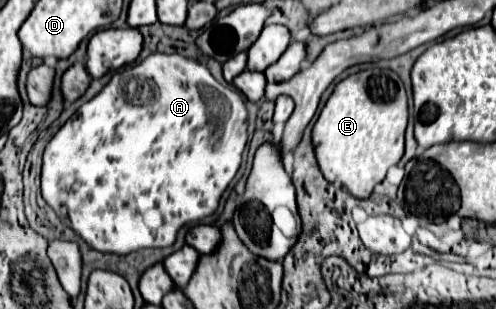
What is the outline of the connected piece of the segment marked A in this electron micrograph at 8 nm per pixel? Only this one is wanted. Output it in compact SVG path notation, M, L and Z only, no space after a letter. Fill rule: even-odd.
M152 53L142 63L122 69L120 73L112 75L108 85L90 101L86 101L78 109L78 119L66 121L60 131L52 137L44 151L44 165L41 168L41 193L44 201L58 213L58 217L78 233L90 249L100 253L116 253L116 255L130 255L138 249L154 249L154 247L172 247L176 243L178 231L188 223L198 223L204 217L216 213L222 193L228 189L232 179L236 177L242 165L242 153L248 145L248 109L242 95L230 87L220 85L212 73L198 61L182 57L182 55L166 55L166 53ZM204 95L210 95L210 109L204 101ZM66 207L66 215L60 211Z

